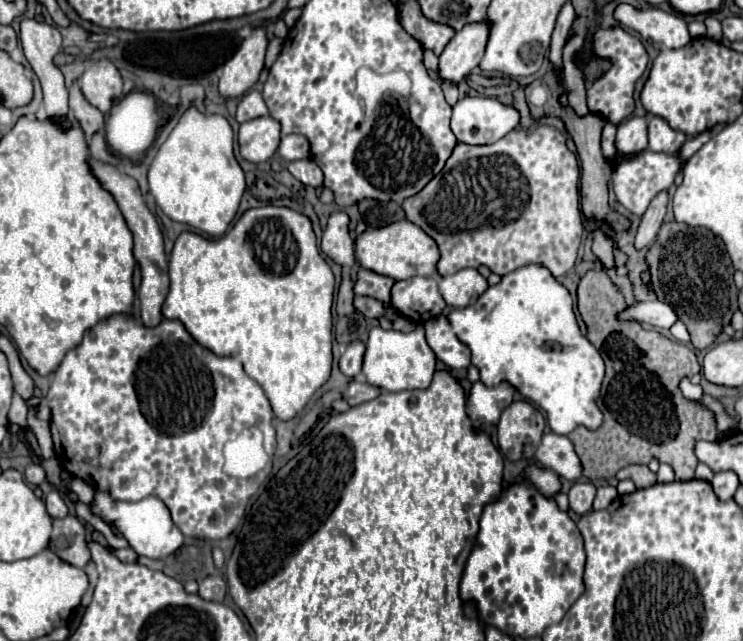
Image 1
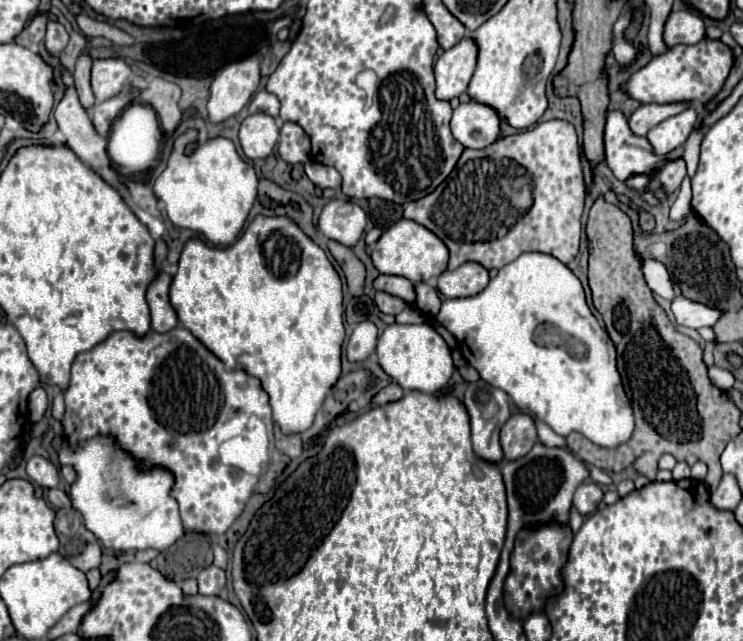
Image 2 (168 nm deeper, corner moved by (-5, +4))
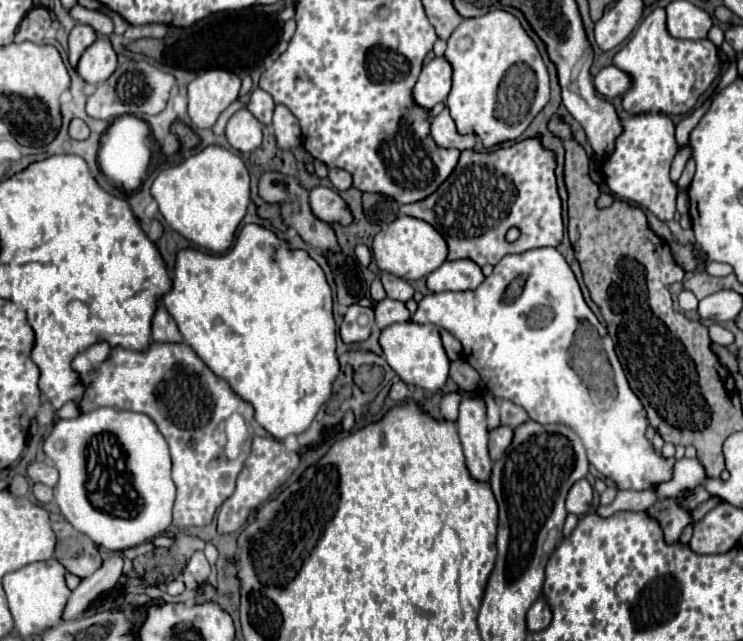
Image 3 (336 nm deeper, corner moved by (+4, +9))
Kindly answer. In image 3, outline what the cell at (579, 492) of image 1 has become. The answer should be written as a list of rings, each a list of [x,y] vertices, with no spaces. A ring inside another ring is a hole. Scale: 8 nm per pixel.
[[[580,479],[578,483],[572,485],[570,493],[568,493],[568,499],[566,499],[566,509],[568,513],[574,513],[574,515],[586,515],[586,511],[590,509],[590,503],[592,503],[592,485],[586,481],[586,479]]]

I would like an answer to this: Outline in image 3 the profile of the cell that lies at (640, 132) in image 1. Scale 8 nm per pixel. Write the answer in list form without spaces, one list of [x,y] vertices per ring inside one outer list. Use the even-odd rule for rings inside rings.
[[[658,7],[638,25],[632,39],[614,55],[614,65],[628,73],[632,81],[630,89],[622,95],[622,107],[628,113],[636,115],[654,111],[684,117],[722,73],[724,61],[710,39],[684,41],[672,37],[666,29],[666,11]]]

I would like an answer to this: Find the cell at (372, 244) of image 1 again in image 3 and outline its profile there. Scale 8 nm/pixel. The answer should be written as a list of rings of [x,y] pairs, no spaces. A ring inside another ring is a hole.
[[[400,215],[396,221],[392,221],[386,229],[382,229],[374,237],[372,253],[374,253],[376,265],[382,271],[388,271],[406,281],[414,281],[414,279],[426,277],[446,261],[448,245],[444,245],[444,237],[440,237],[440,233],[436,233],[436,229],[432,229],[432,225],[428,225],[426,221]]]

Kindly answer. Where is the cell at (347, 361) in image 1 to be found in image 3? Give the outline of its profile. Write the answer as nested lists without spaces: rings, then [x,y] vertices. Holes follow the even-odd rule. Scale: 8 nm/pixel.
[[[358,303],[350,305],[340,325],[340,337],[344,343],[360,343],[370,337],[374,325],[374,309]]]

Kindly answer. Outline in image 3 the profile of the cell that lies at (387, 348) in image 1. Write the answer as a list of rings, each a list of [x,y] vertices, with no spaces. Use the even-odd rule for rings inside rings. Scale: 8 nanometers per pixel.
[[[408,321],[394,323],[382,331],[380,345],[384,349],[384,357],[388,365],[398,373],[398,377],[404,383],[422,387],[426,391],[438,391],[446,383],[450,359],[446,357],[446,351],[440,339],[440,329],[436,325],[432,323],[418,325],[418,323],[408,323]]]

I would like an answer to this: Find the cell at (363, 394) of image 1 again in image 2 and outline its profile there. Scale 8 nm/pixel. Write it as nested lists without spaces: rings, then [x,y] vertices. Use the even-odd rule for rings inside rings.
[[[391,382],[391,384],[387,384],[381,392],[377,392],[371,402],[373,402],[375,406],[381,406],[381,404],[387,404],[387,402],[399,400],[401,396],[403,396],[403,388],[401,388],[397,382]]]

